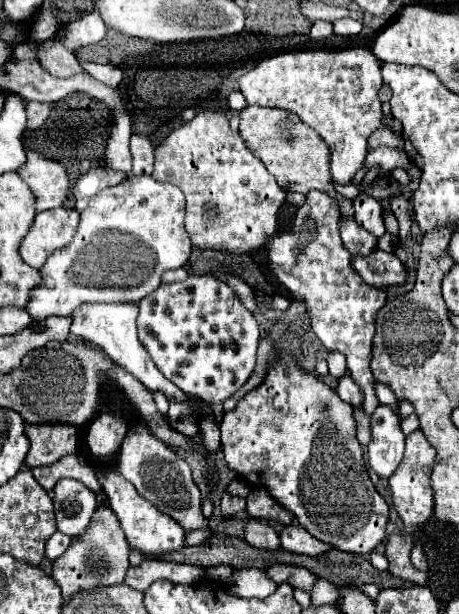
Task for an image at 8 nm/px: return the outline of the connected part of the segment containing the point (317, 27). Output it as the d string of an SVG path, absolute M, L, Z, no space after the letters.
M315 21L311 27L311 35L313 39L319 39L321 35L331 35L333 33L333 25L327 21Z

